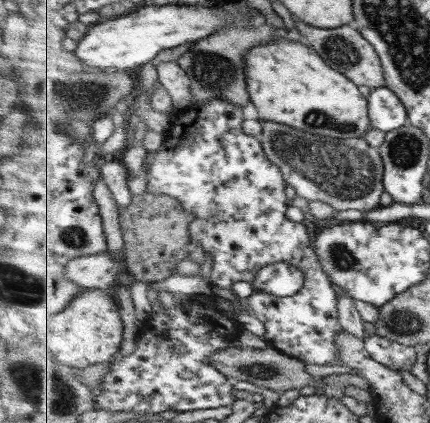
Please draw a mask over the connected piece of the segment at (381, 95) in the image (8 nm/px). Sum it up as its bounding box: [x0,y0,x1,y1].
[367,86,408,134]

